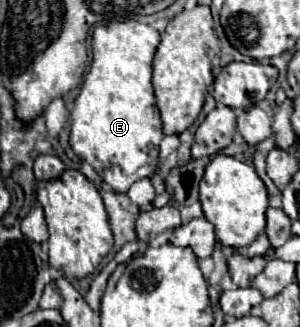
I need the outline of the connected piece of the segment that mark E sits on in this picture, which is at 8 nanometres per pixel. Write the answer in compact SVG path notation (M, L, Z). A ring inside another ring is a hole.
M110 21L92 33L92 65L70 113L70 145L116 191L126 193L130 183L154 175L162 121L152 89L152 59L160 33L138 21Z

